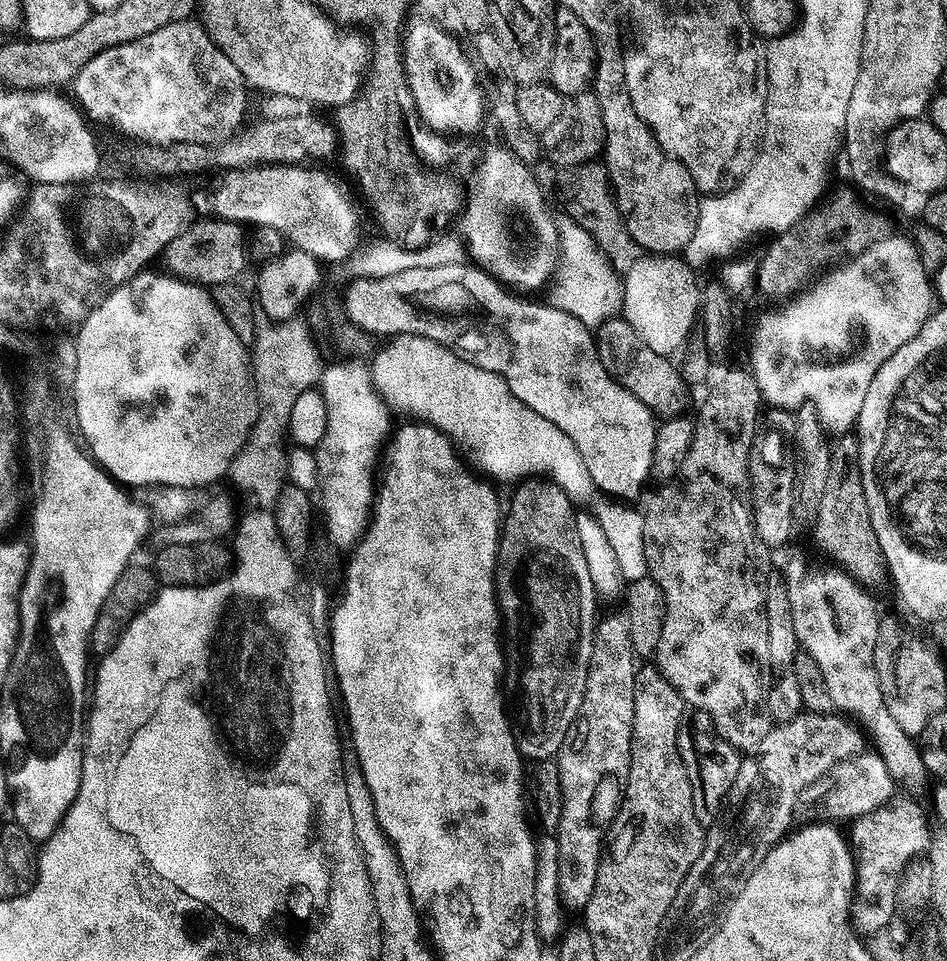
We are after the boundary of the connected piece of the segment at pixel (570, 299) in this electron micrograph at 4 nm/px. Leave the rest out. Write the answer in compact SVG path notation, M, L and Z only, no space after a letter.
M574 223L563 229L560 246L562 249L562 276L560 292L564 295L563 303L572 316L577 316L582 323L599 326L602 321L615 317L624 307L624 286L621 277L616 276L613 261L607 259L591 236Z

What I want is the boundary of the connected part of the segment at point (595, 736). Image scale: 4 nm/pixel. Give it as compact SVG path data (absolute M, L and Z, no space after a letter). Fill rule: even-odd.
M620 610L610 613L609 616L601 615L596 626L596 636L592 639L590 666L586 674L586 694L560 751L554 757L558 774L562 774L562 822L554 833L560 847L558 890L560 903L568 910L582 910L590 902L590 894L594 894L600 869L602 845L605 843L606 833L616 819L616 813L620 810L620 802L624 799L624 784L628 781L628 767L632 757L634 678L637 667L638 657L632 651L627 615Z

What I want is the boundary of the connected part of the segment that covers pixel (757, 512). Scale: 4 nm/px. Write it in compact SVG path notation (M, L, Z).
M768 432L759 437L752 445L748 463L750 499L752 502L752 524L758 538L769 550L780 548L792 536L798 513L798 493L796 490L795 470L790 459L790 448L784 445L780 432Z

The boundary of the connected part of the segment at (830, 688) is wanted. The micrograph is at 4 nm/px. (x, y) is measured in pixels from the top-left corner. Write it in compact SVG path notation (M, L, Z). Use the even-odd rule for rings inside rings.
M800 552L794 553L782 565L784 584L788 587L790 598L790 614L794 618L794 634L798 634L801 649L808 652L810 658L814 658L814 662L818 662L818 667L822 669L822 678L826 678L826 691L830 694L833 709L847 714L867 732L871 744L873 742L876 746L877 755L880 755L882 762L886 762L886 770L890 770L893 781L900 782L907 776L923 777L925 771L920 757L920 745L913 736L906 734L906 730L902 730L902 726L898 726L890 710L886 710L886 698L882 698L878 670L874 670L874 642L878 642L881 613L876 613L876 604L861 581L849 576L839 566L827 567L808 568L808 560Z

